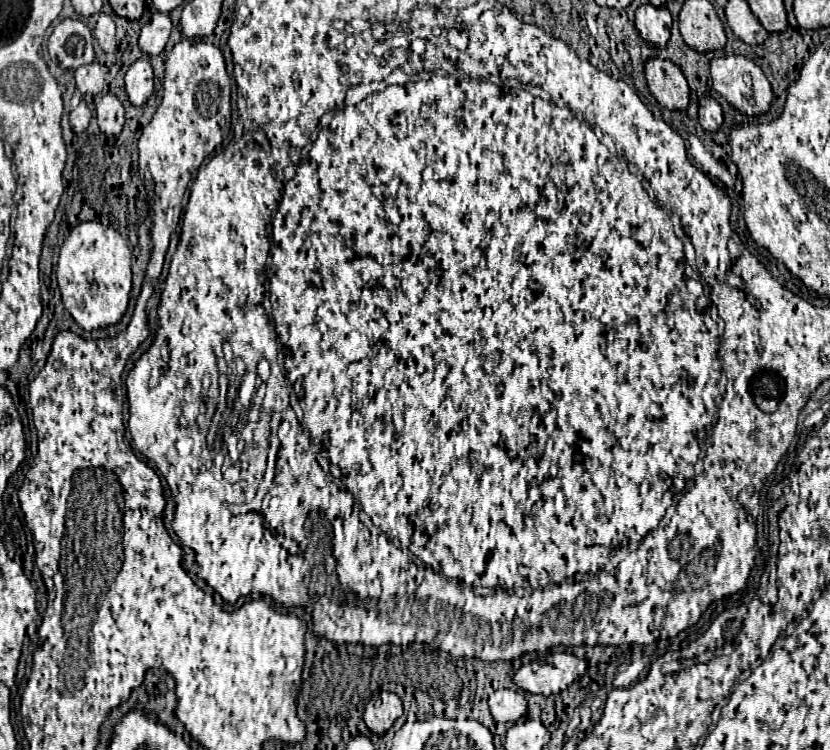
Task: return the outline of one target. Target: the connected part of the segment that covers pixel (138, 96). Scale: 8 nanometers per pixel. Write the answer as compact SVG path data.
M145 58L133 62L127 70L125 92L133 106L143 106L147 98L153 94L153 68Z

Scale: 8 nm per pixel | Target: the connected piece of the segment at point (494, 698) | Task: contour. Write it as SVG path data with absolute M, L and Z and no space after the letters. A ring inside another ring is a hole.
M497 690L489 696L489 710L497 722L515 722L527 712L527 700L521 690Z

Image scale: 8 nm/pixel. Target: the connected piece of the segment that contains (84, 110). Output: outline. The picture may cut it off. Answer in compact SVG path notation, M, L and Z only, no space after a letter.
M81 100L79 106L77 106L75 110L71 110L71 114L69 114L69 124L71 124L71 128L73 128L75 134L81 134L81 132L87 130L89 120L91 120L91 110L89 110L87 104Z

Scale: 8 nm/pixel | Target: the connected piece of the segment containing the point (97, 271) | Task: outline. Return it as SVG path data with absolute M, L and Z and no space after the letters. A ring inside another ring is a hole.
M95 220L75 226L61 246L55 273L61 300L83 330L105 328L119 322L125 314L131 292L131 250L115 228ZM87 232L91 232L89 240Z

